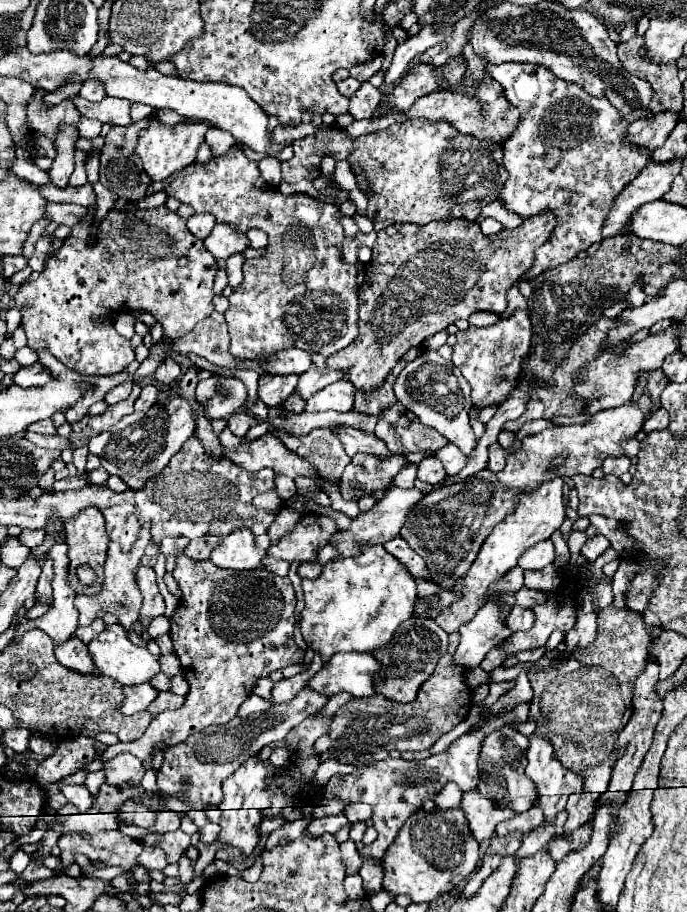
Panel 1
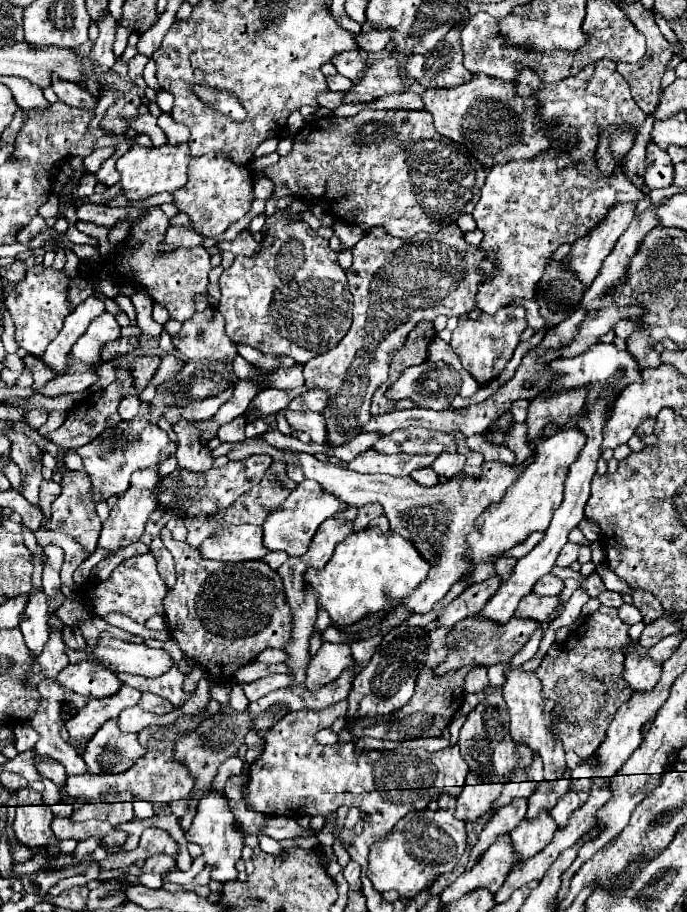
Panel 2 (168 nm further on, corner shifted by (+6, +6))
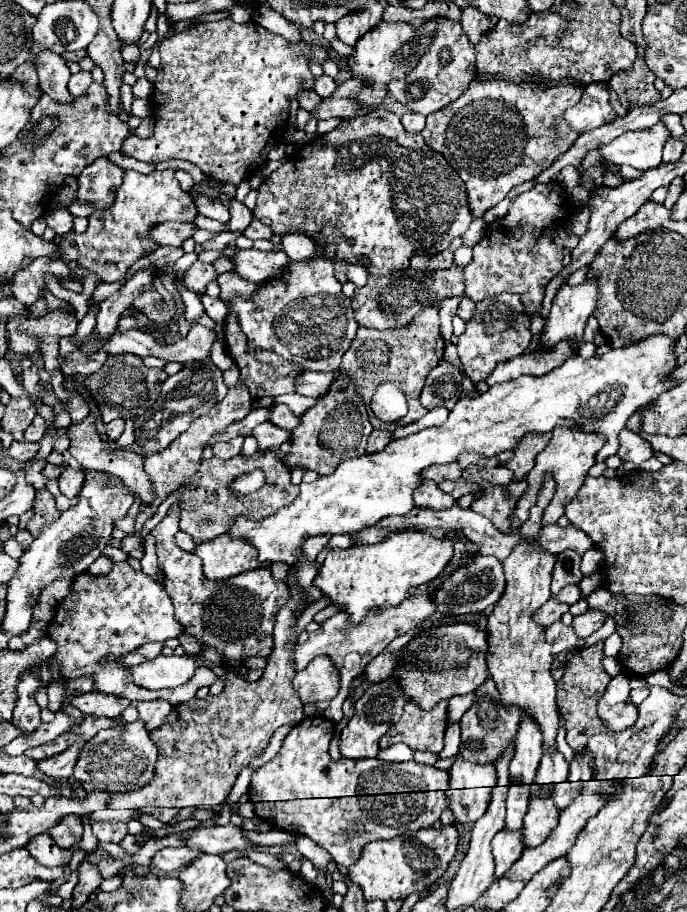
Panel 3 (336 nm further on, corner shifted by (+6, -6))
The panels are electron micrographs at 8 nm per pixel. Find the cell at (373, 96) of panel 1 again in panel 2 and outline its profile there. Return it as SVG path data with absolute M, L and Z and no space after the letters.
M327 91L325 95L317 95L317 105L327 107L327 109L337 109L339 105L343 105L343 93Z

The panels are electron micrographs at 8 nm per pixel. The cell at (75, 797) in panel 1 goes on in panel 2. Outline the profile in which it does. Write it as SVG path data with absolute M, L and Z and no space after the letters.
M35 755L35 757L33 757L33 763L35 763L37 771L39 771L43 777L51 779L51 781L53 781L57 787L61 787L61 785L65 783L65 779L67 779L67 773L65 773L65 767L63 767L59 761L55 761L55 759L41 761L41 759Z

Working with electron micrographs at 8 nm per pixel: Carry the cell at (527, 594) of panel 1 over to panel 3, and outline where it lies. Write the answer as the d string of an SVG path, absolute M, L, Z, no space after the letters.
M565 585L557 595L553 595L553 599L557 599L559 603L567 603L567 605L573 605L581 599L581 591L577 585Z

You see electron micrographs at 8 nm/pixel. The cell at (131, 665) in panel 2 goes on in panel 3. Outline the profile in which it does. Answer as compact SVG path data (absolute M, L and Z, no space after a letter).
M159 655L151 661L139 663L129 667L129 675L133 677L133 681L139 687L145 689L165 689L165 687L179 687L185 681L189 681L193 677L193 671L197 667L201 667L201 655L199 657L191 657L191 655Z

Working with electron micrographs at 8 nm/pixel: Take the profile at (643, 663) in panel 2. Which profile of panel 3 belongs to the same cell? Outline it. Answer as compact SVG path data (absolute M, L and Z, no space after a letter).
M621 673L611 679L605 695L599 703L599 715L603 723L613 731L623 731L635 725L639 717L639 709L631 703L631 679L629 675Z

